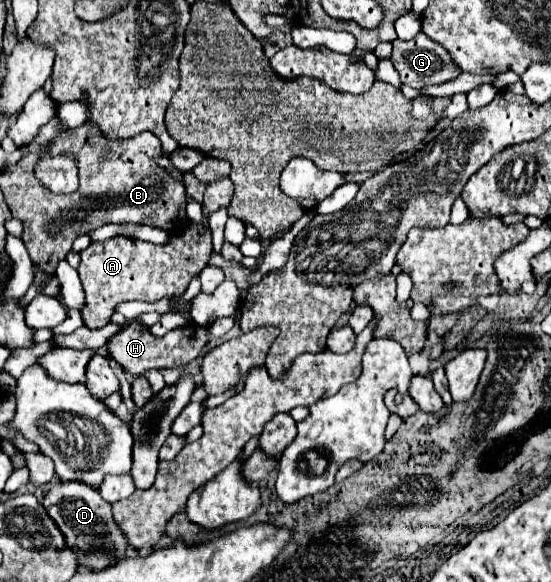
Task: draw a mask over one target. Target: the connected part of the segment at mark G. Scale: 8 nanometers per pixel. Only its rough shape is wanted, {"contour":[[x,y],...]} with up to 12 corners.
{"contour":[[422,31],[396,39],[390,59],[414,89],[462,73],[450,53]]}

